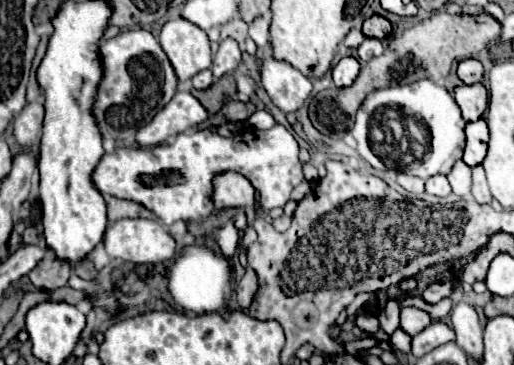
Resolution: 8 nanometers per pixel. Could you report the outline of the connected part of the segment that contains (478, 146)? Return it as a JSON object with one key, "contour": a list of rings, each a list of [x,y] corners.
{"contour":[[[483,118],[469,122],[465,126],[465,136],[467,136],[467,144],[465,144],[465,152],[463,152],[463,162],[469,166],[477,166],[483,162],[485,154],[487,154],[487,140],[489,140],[489,130]]]}

